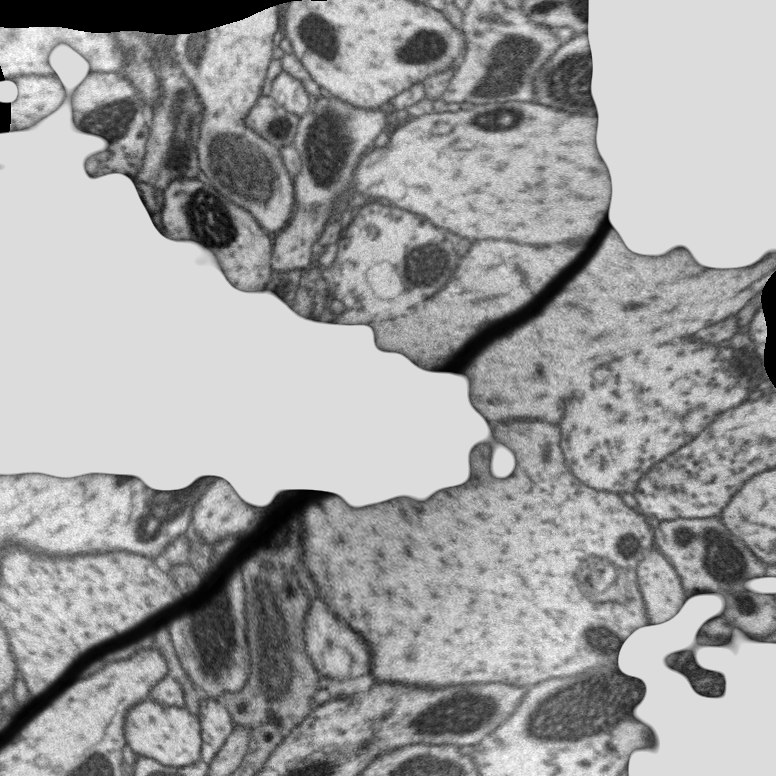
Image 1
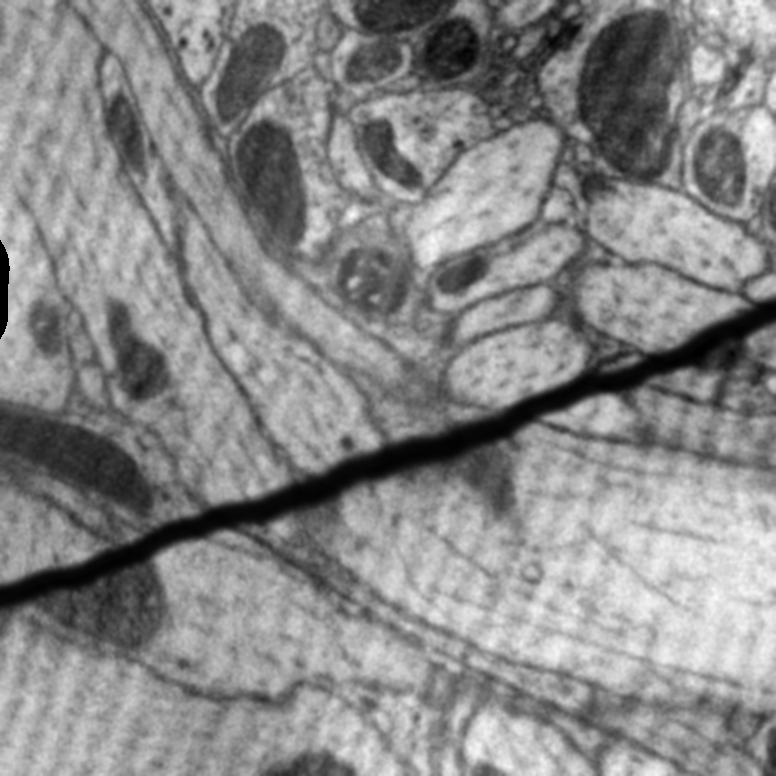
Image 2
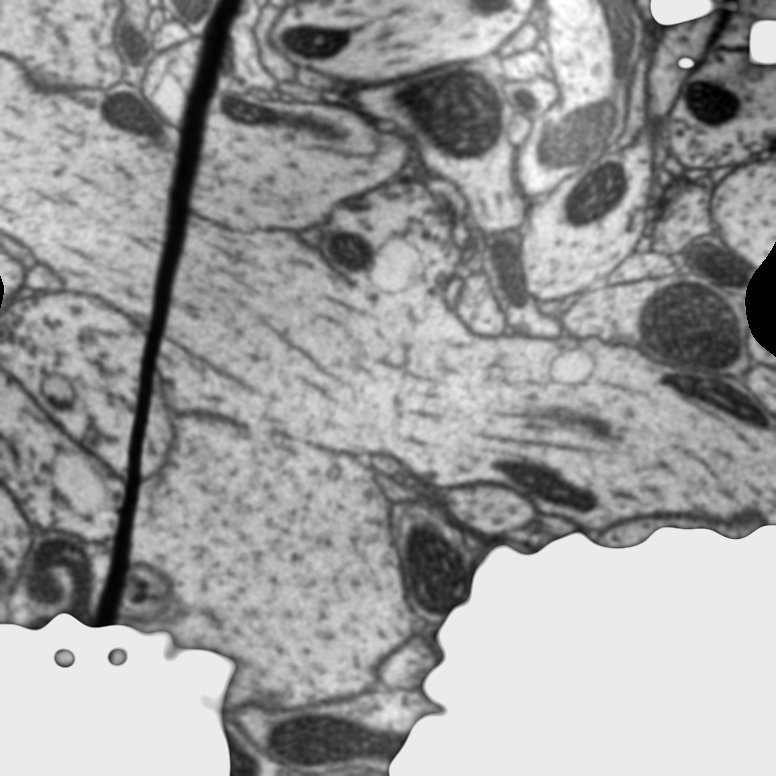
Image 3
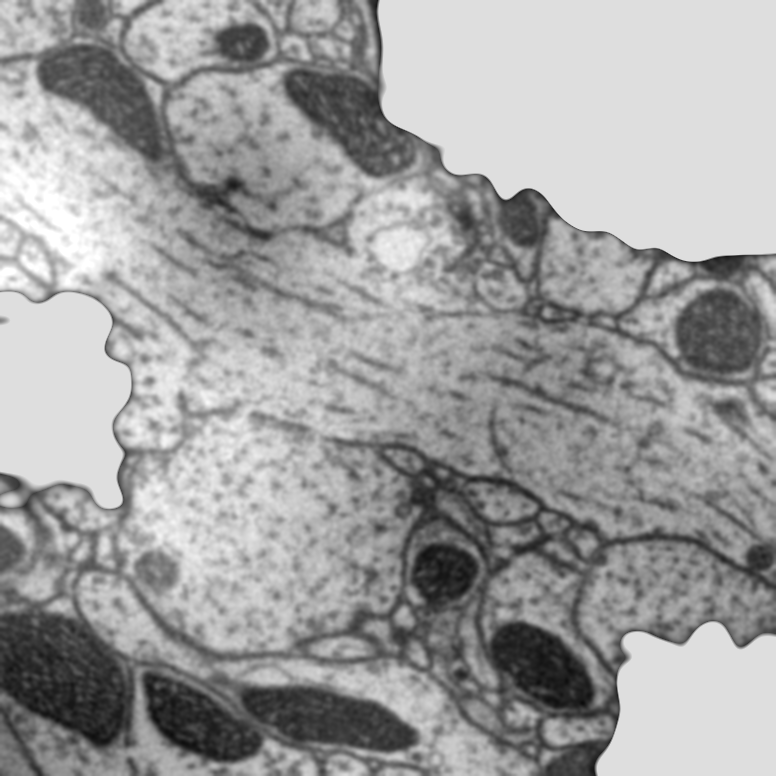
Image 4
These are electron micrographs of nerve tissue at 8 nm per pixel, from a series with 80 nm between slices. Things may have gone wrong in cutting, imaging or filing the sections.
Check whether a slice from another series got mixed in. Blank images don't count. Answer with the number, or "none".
2

